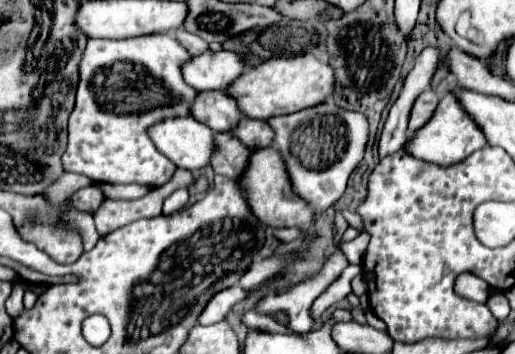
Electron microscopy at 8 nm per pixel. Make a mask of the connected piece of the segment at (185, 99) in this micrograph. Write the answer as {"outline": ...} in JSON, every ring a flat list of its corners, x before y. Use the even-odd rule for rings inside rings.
{"outline":[[171,34,135,36,131,40,89,40,79,64,77,102,69,116,69,144,61,158,63,170,83,174,93,182,163,186,173,176,175,164,157,152,147,136,147,128,165,118,189,116,189,106,197,96,197,90,181,78,181,64,189,58,189,52]]}

